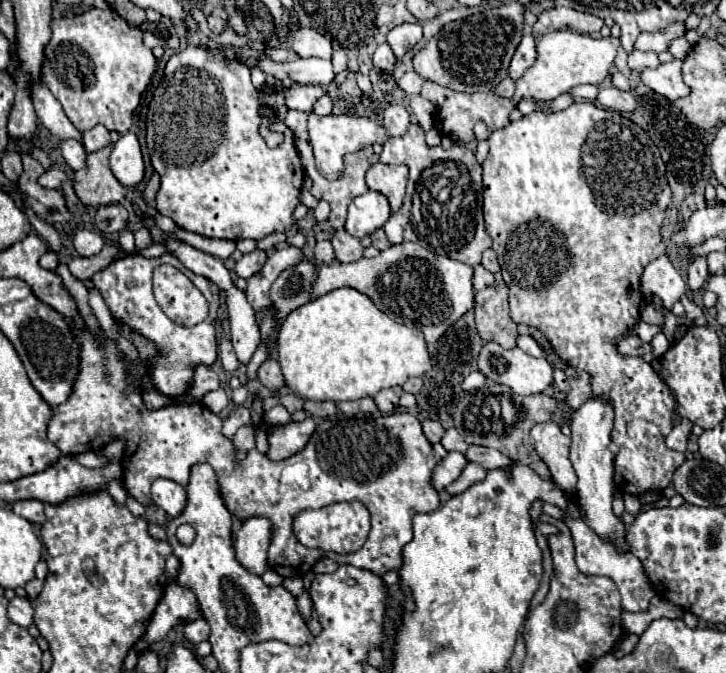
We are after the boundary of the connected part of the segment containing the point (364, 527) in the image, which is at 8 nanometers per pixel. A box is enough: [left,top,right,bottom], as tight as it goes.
[294,503,370,553]

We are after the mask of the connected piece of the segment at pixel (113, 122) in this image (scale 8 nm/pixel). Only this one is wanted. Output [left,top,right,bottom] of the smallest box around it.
[42,7,156,135]

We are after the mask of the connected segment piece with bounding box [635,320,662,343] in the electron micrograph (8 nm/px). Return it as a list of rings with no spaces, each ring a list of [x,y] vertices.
[[[639,320],[635,330],[640,337],[641,341],[644,343],[650,343],[652,338],[659,332],[662,331],[661,326],[649,325],[642,320]]]

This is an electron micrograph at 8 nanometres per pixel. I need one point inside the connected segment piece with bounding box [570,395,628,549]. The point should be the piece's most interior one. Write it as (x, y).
(591, 425)

